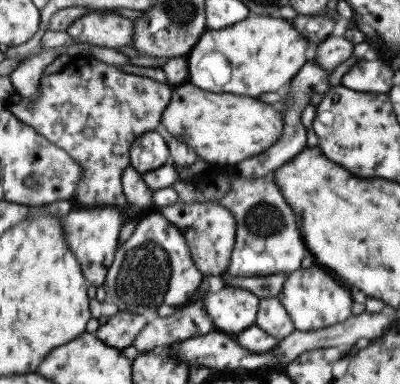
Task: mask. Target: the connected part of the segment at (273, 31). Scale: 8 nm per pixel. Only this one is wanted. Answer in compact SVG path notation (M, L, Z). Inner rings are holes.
M246 16L223 29L205 30L185 56L187 83L211 93L230 92L240 96L260 96L288 86L300 67L306 62L304 51L308 40L292 26L290 21L266 16ZM222 64L230 66L230 78L222 84Z

